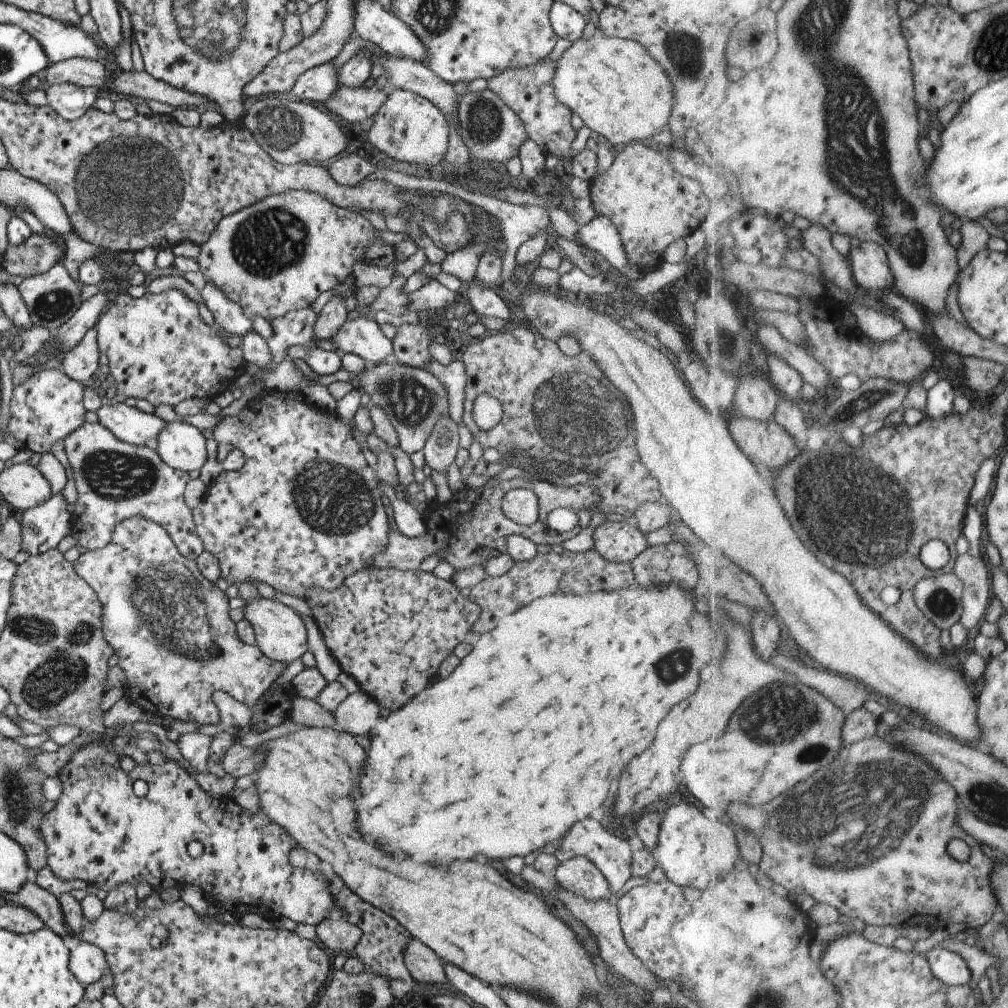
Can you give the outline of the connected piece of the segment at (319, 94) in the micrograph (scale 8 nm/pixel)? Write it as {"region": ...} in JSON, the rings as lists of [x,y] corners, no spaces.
{"region":[[[330,62],[314,66],[301,73],[292,86],[292,92],[299,100],[311,100],[312,102],[321,102],[331,98],[331,94],[339,88],[337,82],[337,68],[334,68]]]}

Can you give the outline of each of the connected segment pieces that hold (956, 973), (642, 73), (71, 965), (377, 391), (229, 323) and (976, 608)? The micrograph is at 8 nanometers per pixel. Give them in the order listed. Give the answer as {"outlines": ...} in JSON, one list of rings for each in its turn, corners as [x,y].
{"outlines":[[[[937,945],[925,954],[934,975],[953,986],[965,986],[971,980],[971,970],[961,956]]],[[[600,30],[589,40],[575,40],[557,58],[553,94],[615,149],[661,132],[673,104],[669,80],[645,48],[632,40],[605,36]]],[[[85,941],[70,943],[67,966],[81,985],[96,983],[104,973],[105,964],[104,952],[97,946]]],[[[392,359],[378,362],[376,366],[366,365],[366,369],[354,379],[354,384],[361,394],[365,392],[369,396],[370,404],[383,410],[397,433],[399,448],[407,455],[422,450],[435,422],[449,414],[447,392],[435,376]]],[[[206,282],[198,293],[203,304],[211,312],[216,328],[235,336],[245,336],[247,332],[251,332],[251,319],[213,284]]],[[[965,553],[960,556],[954,572],[964,581],[964,615],[960,620],[963,626],[971,632],[976,632],[985,619],[989,598],[993,585],[993,577],[985,566],[982,556],[970,556]]]]}

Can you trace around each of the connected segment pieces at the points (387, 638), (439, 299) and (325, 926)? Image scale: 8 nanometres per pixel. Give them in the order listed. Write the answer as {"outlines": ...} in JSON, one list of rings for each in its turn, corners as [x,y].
{"outlines":[[[[363,568],[361,572],[347,576],[341,586],[331,592],[309,588],[304,600],[311,610],[311,619],[340,670],[355,680],[359,690],[389,712],[395,712],[407,704],[409,698],[428,687],[429,679],[437,674],[439,664],[453,652],[457,644],[466,641],[472,624],[480,616],[477,604],[463,597],[450,580],[439,579],[433,573],[419,569]]],[[[430,280],[421,288],[407,294],[407,312],[423,312],[435,310],[445,313],[446,308],[457,304],[457,293],[443,287],[436,280]]],[[[336,916],[321,920],[316,924],[315,932],[320,942],[336,955],[352,954],[361,938],[361,930],[357,925],[349,924]]]]}

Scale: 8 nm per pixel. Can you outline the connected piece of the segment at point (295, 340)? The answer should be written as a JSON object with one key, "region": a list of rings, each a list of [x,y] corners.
{"region":[[[300,308],[299,310],[293,310],[293,312],[287,312],[285,316],[281,316],[281,318],[277,318],[277,320],[271,320],[271,336],[266,339],[267,346],[269,346],[270,353],[272,354],[272,362],[267,366],[267,368],[263,368],[265,372],[269,372],[273,367],[277,366],[281,361],[285,359],[287,348],[295,345],[309,345],[311,341],[315,340],[315,345],[325,351],[332,351],[335,353],[337,350],[333,348],[333,344],[331,344],[330,340],[317,340],[315,336],[313,336],[313,326],[316,320],[316,314],[311,311],[310,308]]]}

